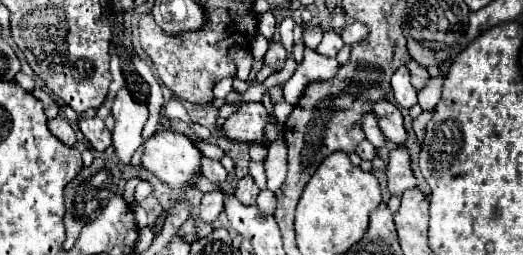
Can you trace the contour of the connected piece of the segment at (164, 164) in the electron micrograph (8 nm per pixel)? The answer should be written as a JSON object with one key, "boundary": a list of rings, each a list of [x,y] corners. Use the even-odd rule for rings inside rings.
{"boundary":[[[160,130],[154,132],[148,140],[144,140],[144,150],[142,150],[142,166],[150,170],[158,180],[166,182],[170,188],[178,192],[186,192],[192,188],[190,184],[196,180],[196,172],[200,170],[200,150],[192,144],[192,140],[184,134],[172,132],[172,130]]]}

